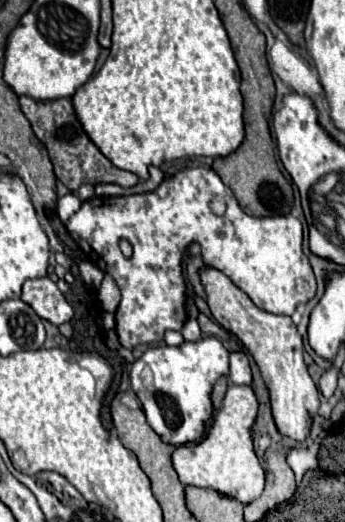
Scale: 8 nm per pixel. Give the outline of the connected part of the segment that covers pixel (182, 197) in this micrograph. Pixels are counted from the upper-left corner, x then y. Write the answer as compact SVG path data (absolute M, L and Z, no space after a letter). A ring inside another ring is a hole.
M212 168L180 170L146 194L118 198L94 196L82 204L66 228L88 260L116 280L122 292L116 310L116 332L120 344L130 350L138 344L162 342L166 330L180 330L186 322L186 284L180 260L192 240L200 244L205 266L228 274L266 312L292 316L300 302L308 302L316 294L316 280L302 252L300 220L292 214L270 218L248 216ZM216 196L224 196L226 200L226 212L222 216L210 210ZM120 238L132 244L130 260L118 250Z

